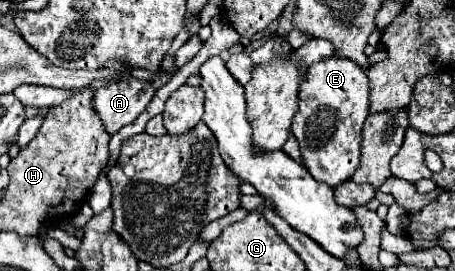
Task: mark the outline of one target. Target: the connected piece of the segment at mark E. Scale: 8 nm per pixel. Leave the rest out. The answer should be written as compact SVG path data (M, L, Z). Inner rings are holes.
M324 57L312 63L306 71L306 81L300 87L300 103L298 113L292 119L292 133L300 143L300 153L304 159L304 167L312 173L314 179L336 187L348 181L358 169L360 161L360 147L362 147L362 125L370 113L370 93L368 93L368 77L358 63L346 57Z

